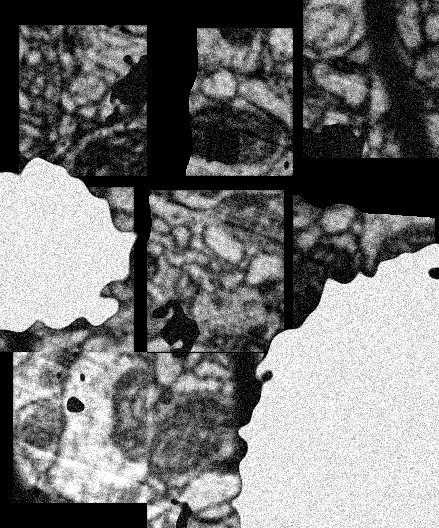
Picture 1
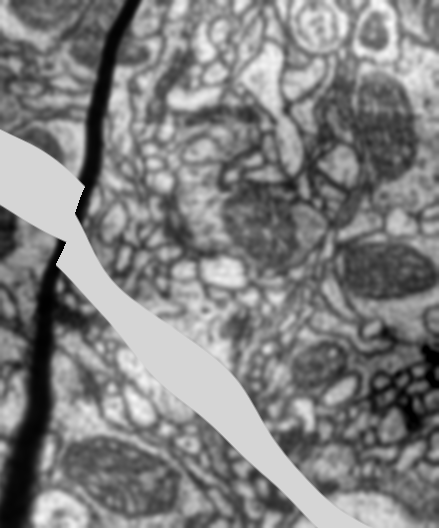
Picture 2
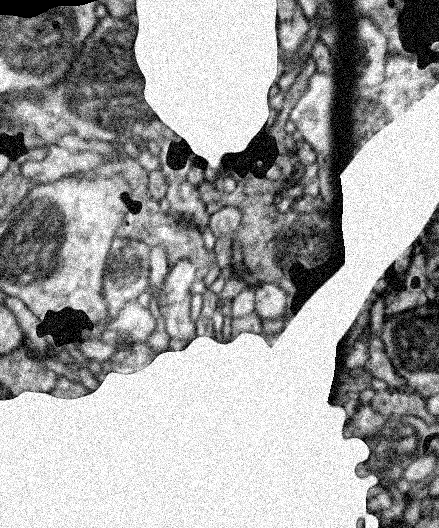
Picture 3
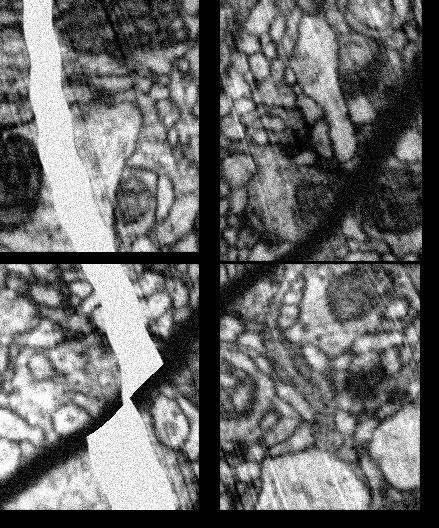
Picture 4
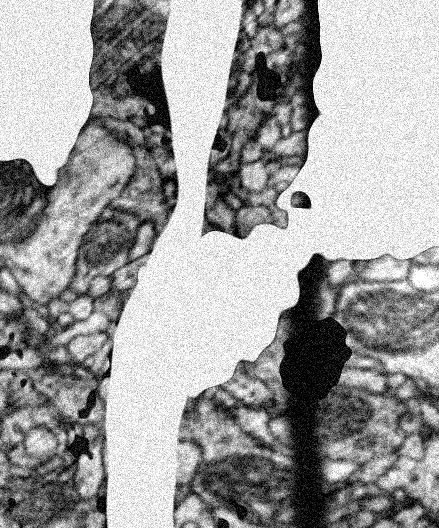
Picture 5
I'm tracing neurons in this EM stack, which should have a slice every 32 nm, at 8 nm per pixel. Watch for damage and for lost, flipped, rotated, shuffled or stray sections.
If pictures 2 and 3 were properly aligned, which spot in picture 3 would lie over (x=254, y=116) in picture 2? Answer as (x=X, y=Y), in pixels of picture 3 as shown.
(x=301, y=150)

